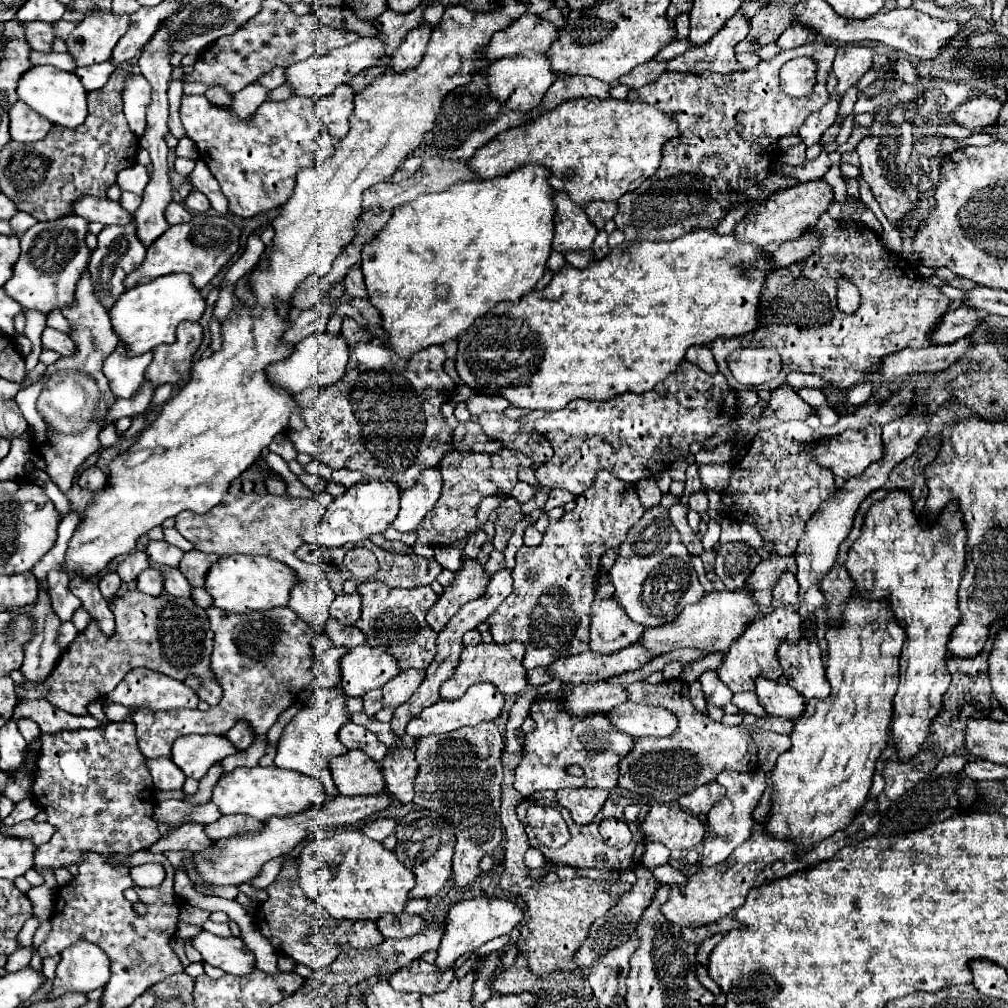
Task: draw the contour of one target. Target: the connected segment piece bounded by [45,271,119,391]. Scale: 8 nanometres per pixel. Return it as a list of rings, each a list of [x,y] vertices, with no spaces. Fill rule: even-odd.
[[[83,271],[77,285],[75,285],[75,293],[73,293],[75,301],[63,309],[63,315],[65,319],[69,321],[71,325],[71,331],[68,335],[76,343],[77,351],[73,356],[61,357],[59,361],[55,361],[53,365],[47,367],[45,371],[45,377],[56,375],[61,371],[76,370],[85,372],[92,376],[96,381],[99,381],[99,387],[101,391],[107,391],[107,378],[102,372],[104,360],[114,352],[119,340],[117,336],[113,334],[111,325],[107,321],[107,309],[99,303],[99,299],[95,297],[95,291],[93,291],[93,281],[91,281],[91,273],[89,271]],[[93,356],[93,361],[89,361],[89,358]]]

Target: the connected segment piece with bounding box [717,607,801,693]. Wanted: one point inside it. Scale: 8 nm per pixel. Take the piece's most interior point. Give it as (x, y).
(753, 654)

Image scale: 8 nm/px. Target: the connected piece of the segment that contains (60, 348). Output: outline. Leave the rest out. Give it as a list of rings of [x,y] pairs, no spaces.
[[[45,327],[43,329],[43,335],[41,335],[41,347],[43,349],[51,349],[51,351],[57,351],[59,355],[71,355],[75,345],[71,345],[71,339],[57,331],[57,329],[51,329],[51,327]]]

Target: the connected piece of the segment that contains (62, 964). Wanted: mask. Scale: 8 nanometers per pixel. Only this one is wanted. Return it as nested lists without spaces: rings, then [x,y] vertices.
[[[79,941],[61,953],[57,975],[47,999],[57,999],[65,993],[89,993],[103,989],[107,981],[109,957],[97,945]]]

